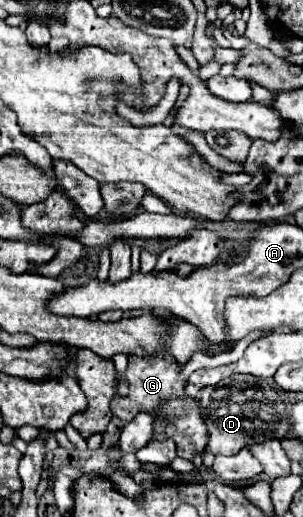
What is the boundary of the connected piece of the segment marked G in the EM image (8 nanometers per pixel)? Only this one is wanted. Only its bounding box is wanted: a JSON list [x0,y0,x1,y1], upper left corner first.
[110,355,208,459]

